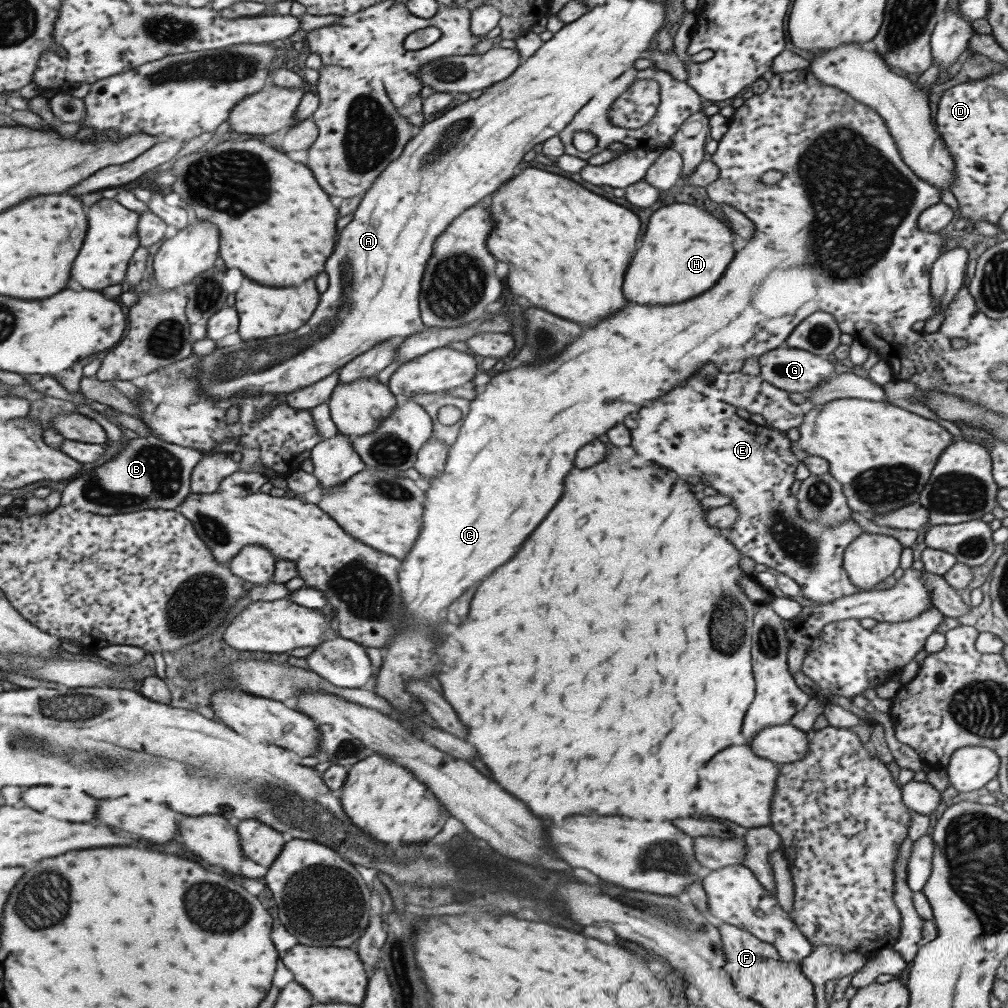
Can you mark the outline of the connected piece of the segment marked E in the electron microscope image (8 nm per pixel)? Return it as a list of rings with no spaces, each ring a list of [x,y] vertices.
[[[677,387],[663,394],[661,398],[657,398],[651,401],[648,409],[636,410],[631,412],[631,414],[626,414],[623,418],[622,424],[627,426],[630,434],[630,444],[631,448],[639,455],[645,457],[648,461],[655,463],[656,465],[664,466],[665,469],[672,470],[673,473],[680,475],[681,477],[697,476],[700,478],[701,482],[706,486],[711,486],[717,494],[725,495],[731,499],[729,506],[735,510],[738,514],[734,525],[731,528],[724,530],[725,536],[729,539],[729,542],[735,546],[735,548],[740,552],[740,556],[745,556],[751,558],[759,564],[764,564],[768,570],[777,571],[785,576],[788,576],[799,585],[800,594],[799,600],[802,603],[808,604],[827,604],[834,601],[836,598],[846,597],[847,595],[863,591],[850,583],[850,579],[847,578],[847,573],[842,567],[842,552],[846,549],[846,546],[850,544],[852,538],[858,537],[862,533],[860,526],[851,517],[848,520],[844,520],[839,524],[834,526],[821,526],[818,524],[817,519],[805,519],[800,516],[797,511],[797,499],[795,499],[795,494],[793,495],[789,490],[791,484],[795,478],[802,473],[801,464],[799,460],[794,457],[794,454],[790,449],[790,440],[787,436],[781,434],[781,432],[776,429],[767,429],[767,426],[761,427],[756,426],[753,422],[749,420],[743,420],[735,413],[735,407],[723,402],[717,402],[717,400],[705,400],[701,394],[691,390],[688,387]]]

